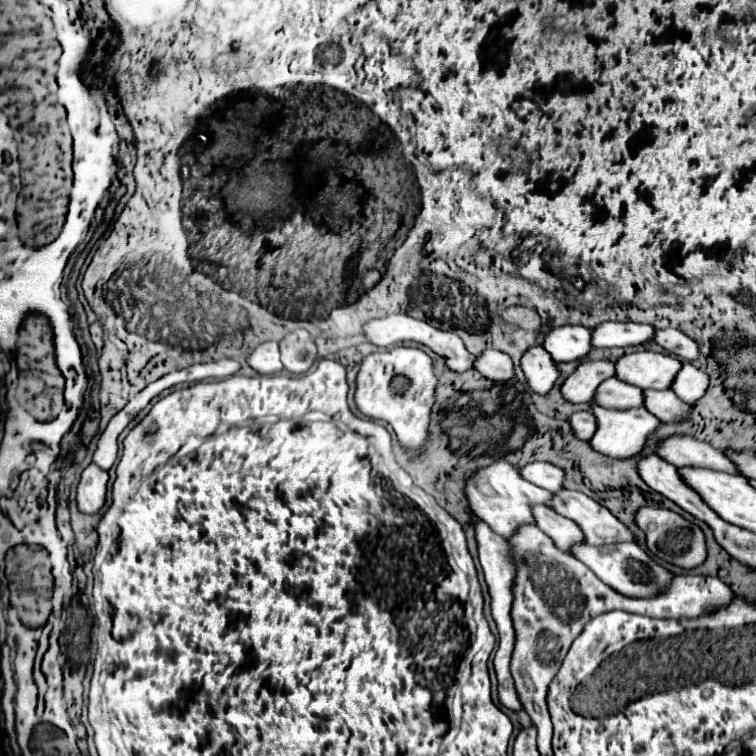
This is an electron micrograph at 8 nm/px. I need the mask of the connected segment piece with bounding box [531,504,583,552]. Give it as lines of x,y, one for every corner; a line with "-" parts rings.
535,504
531,506
533,510
533,518
537,522
537,528
543,530
547,536
551,536
551,540
561,546
561,550
571,552
573,542
583,542
583,534
581,528
577,528
575,522
561,518
559,514
553,514
553,510
549,510
543,504

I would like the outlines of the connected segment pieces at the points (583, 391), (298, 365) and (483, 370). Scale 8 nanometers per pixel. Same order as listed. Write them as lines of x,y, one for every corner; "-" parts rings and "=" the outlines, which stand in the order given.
587,360
581,362
575,372
565,378
561,386
561,394
571,404
591,402
597,386
613,376
613,362
609,360
=
295,330
287,334
279,342
279,348
281,348
281,362
289,374
305,374
317,358
315,342
307,330
=
483,350
475,358
473,368
493,382
505,382
505,380
515,376
511,358
505,352
499,352
499,350

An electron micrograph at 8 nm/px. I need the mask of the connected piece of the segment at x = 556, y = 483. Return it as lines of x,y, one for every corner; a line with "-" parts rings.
531,462
523,468
519,468
519,474
527,482
531,482
539,488
545,488
549,492
557,492
563,488
563,470
549,462

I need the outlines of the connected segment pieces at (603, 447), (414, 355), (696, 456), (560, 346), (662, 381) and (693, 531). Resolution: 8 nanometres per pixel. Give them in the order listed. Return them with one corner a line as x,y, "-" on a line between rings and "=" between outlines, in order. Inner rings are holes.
591,404
591,412
597,420
597,430
593,438
589,440
591,448
597,450
599,454
611,456
611,458
631,458
637,456
651,432
661,424
653,414
649,414
645,408
631,408
631,410
607,410
601,408
599,404
=
399,346
389,352
387,350
375,352
363,358
357,374
355,404
363,416
375,420
387,420
405,448
419,450
427,440
427,424
431,418
435,386
437,386
437,378
433,374
431,358
419,348
-
395,378
405,378
407,386
395,388
393,384
=
669,436
663,442
659,442
657,456
667,460
669,464
681,468
681,466
701,466
711,470
723,470
735,474
735,466
721,454
719,450
711,448
707,442
701,442
693,436
=
553,326
543,340
543,348
553,362
571,362
583,358
589,346
589,328
585,326
=
651,350
631,352
615,362
615,378
633,384
641,390
655,388
665,390
671,386
681,362
669,354
659,354
=
641,506
635,512
635,524
645,532
645,542
647,542
647,548
653,558
665,560
665,562
685,568
685,570
691,570
705,560
707,546
705,546
705,536
701,532
701,528
695,524
689,524
683,516
679,516
671,510
665,510
665,508

